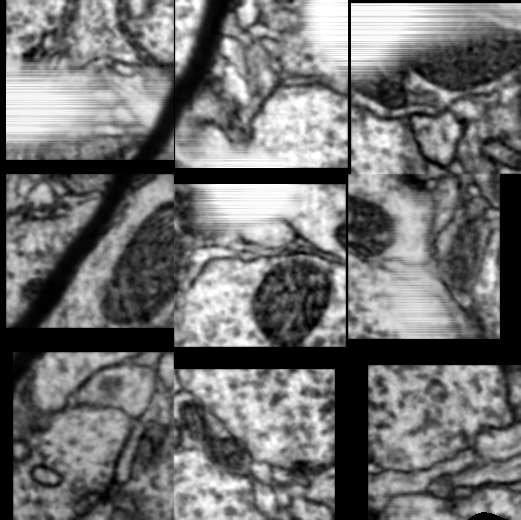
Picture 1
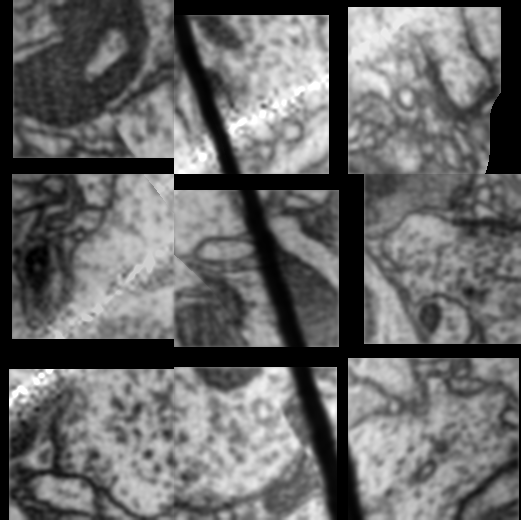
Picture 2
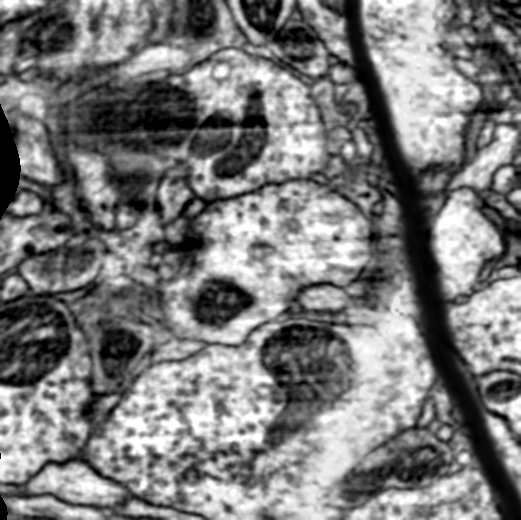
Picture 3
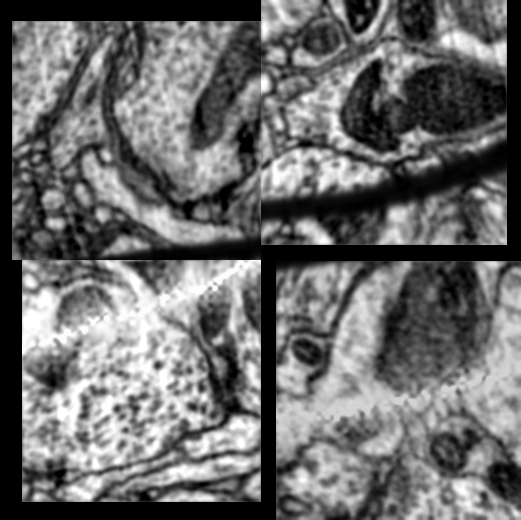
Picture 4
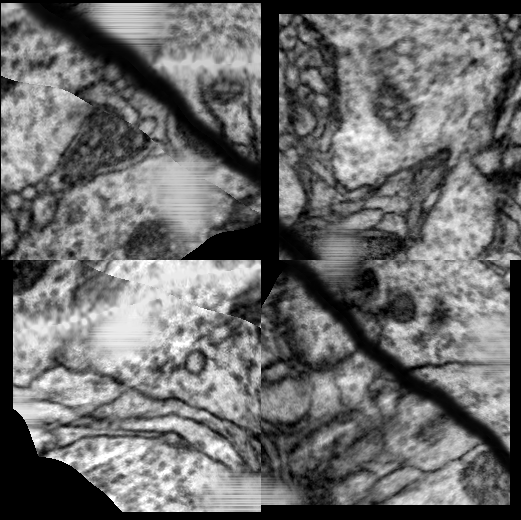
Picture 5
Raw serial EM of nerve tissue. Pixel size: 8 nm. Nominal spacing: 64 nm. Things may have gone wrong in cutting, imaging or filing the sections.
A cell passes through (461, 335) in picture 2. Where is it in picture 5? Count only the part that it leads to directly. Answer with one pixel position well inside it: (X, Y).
(229, 94)

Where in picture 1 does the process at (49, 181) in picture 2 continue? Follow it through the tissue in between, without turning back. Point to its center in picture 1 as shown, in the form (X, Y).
(509, 157)

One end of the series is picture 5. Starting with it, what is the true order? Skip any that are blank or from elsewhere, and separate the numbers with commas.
5, 3, 4, 1, 2

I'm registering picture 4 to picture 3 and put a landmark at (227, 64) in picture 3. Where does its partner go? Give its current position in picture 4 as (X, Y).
(391, 54)

